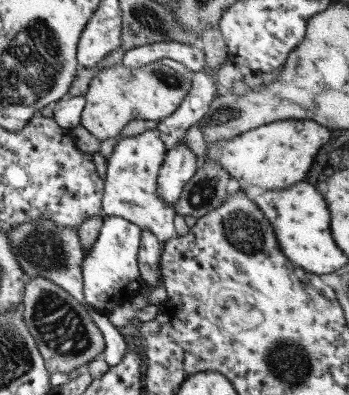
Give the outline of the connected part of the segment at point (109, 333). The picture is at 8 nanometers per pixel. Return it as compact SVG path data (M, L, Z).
M91 306L85 310L102 334L104 348L100 353L101 358L108 367L116 365L123 358L125 351L128 351L127 344L105 314L95 311Z

